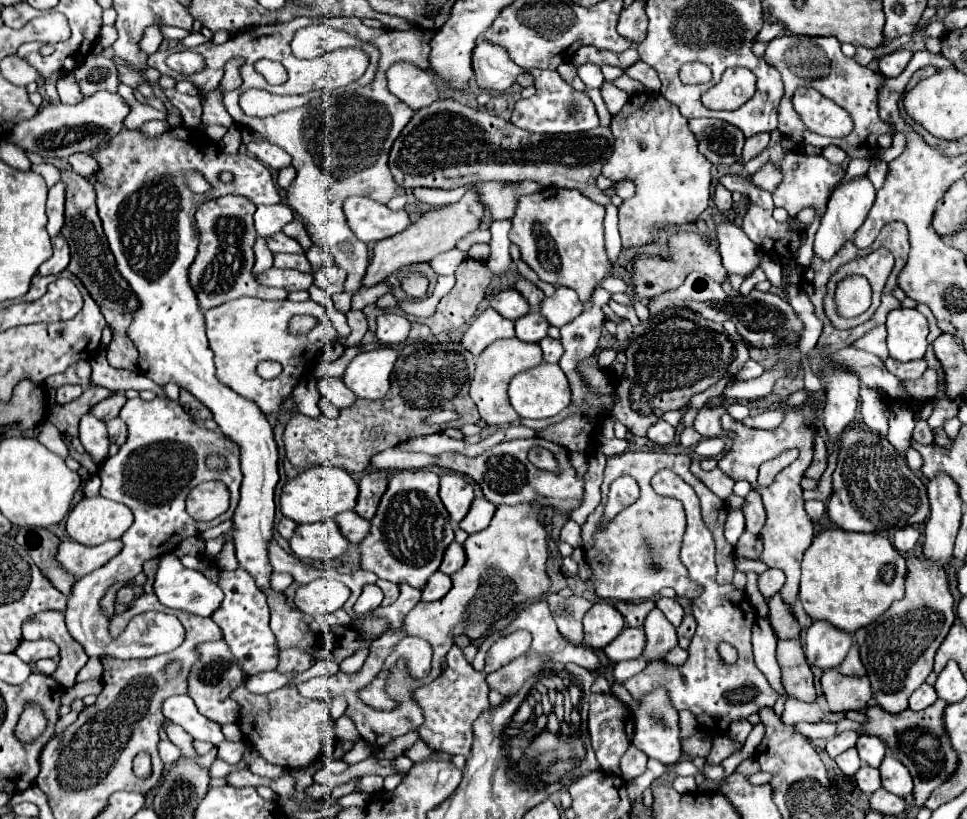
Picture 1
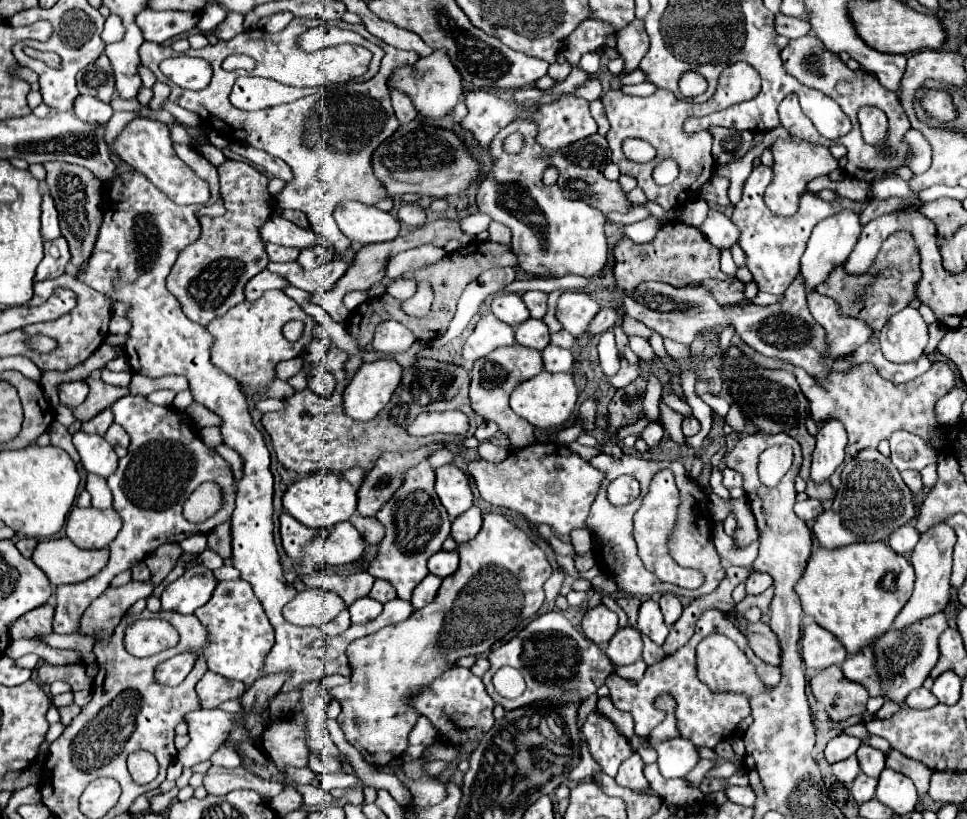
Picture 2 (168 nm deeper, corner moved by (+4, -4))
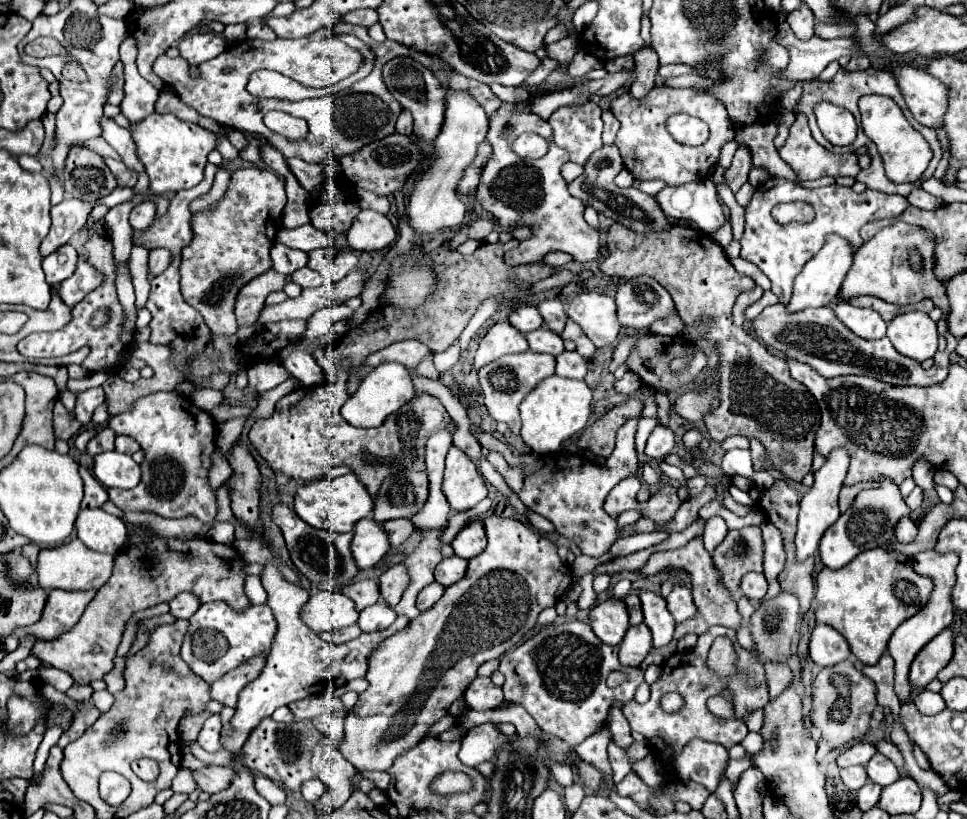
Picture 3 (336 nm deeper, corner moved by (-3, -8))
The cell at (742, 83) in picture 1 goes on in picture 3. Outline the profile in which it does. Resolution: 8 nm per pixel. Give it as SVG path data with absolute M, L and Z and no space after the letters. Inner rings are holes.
M661 86L661 88L653 88L641 100L629 96L629 92L623 92L611 102L611 112L621 122L619 134L615 138L615 146L621 152L625 168L635 176L635 180L663 180L669 186L707 180L707 176L719 162L721 146L733 138L733 126L727 120L725 106L713 100L713 96L707 96L695 88ZM673 114L691 114L707 122L707 126L711 126L709 140L697 148L681 146L667 130L667 120Z

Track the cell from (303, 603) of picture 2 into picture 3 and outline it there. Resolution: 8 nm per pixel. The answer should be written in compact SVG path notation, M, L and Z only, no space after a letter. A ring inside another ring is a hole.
M317 592L301 608L301 620L321 634L327 630L341 630L355 624L359 612L355 604L341 592Z

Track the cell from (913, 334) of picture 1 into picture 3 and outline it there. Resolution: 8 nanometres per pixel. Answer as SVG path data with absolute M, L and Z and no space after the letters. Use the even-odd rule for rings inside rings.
M925 312L895 316L887 326L887 336L899 354L917 362L933 358L937 352L937 326Z

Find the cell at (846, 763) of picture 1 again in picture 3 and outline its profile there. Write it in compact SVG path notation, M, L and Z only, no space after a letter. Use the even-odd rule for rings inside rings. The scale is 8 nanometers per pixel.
M849 766L841 770L841 780L849 790L859 790L867 782L867 772L863 766Z

